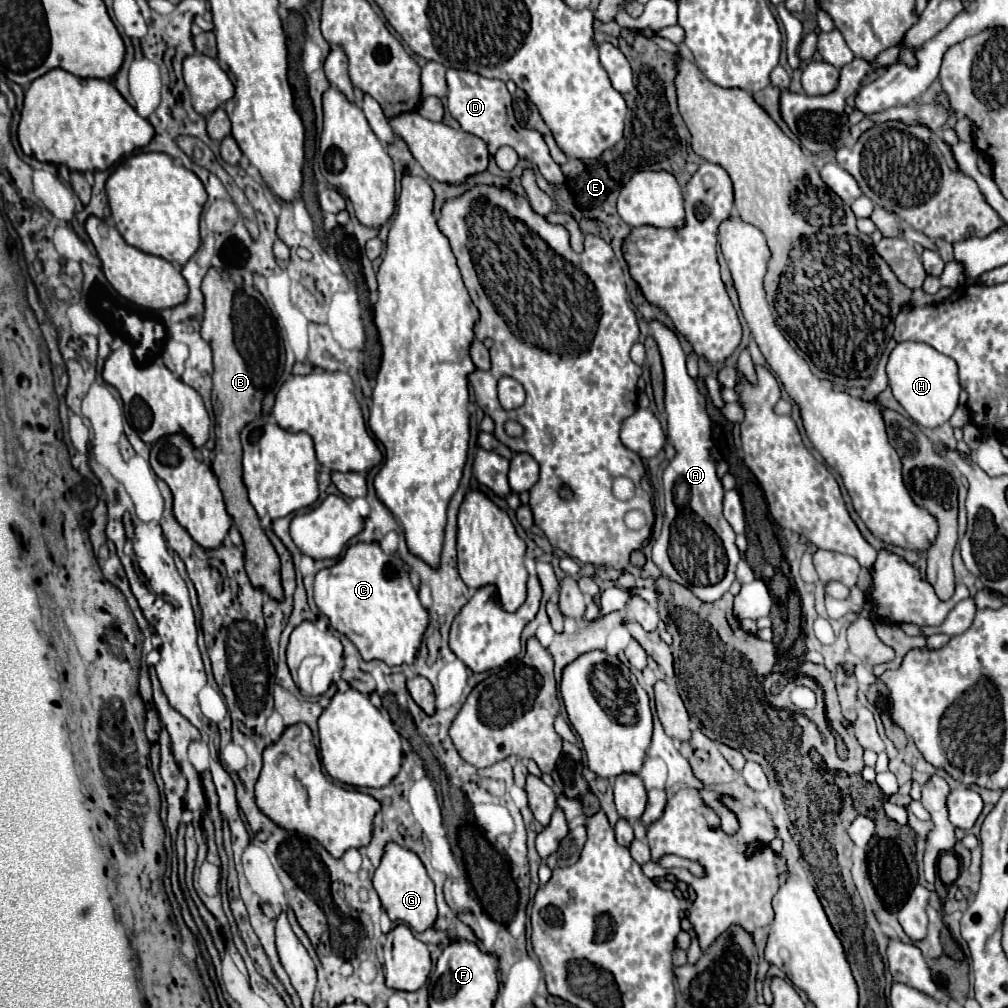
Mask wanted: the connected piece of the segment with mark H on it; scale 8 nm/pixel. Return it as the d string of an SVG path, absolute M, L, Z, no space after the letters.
M912 341L898 343L888 359L888 381L896 401L922 427L940 427L948 423L958 409L960 383L956 363L950 357L936 353L936 349L932 349L930 345Z

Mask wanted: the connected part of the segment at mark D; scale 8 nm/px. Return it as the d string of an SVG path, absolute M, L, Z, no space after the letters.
M448 69L446 73L446 81L448 81L448 111L450 115L460 123L462 131L480 137L486 145L488 145L488 153L494 157L494 153L498 151L498 147L502 145L510 145L512 149L516 149L516 153L530 161L532 165L536 165L536 169L544 175L544 179L556 187L566 183L566 175L562 173L560 165L550 157L548 145L544 143L542 135L536 131L528 131L522 129L516 123L514 111L512 111L512 97L506 89L506 85L498 79L486 79L480 77L476 73L468 73L468 71L458 71L458 69Z

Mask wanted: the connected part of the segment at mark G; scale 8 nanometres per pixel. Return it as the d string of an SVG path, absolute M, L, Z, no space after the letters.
M396 843L386 845L386 853L382 857L380 867L374 873L374 889L388 913L388 917L396 923L408 925L412 931L426 931L436 921L436 899L434 899L434 885L426 875L426 869L420 857Z

